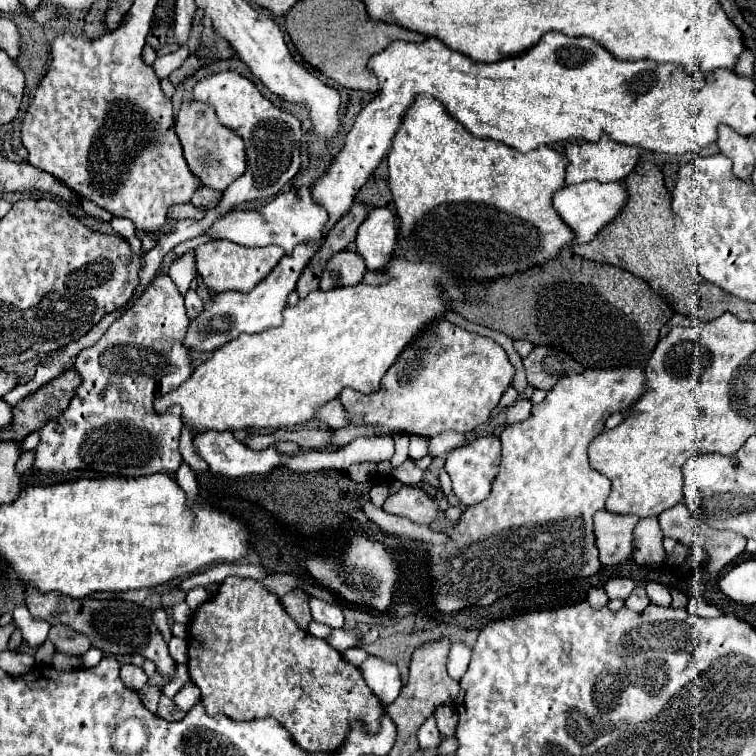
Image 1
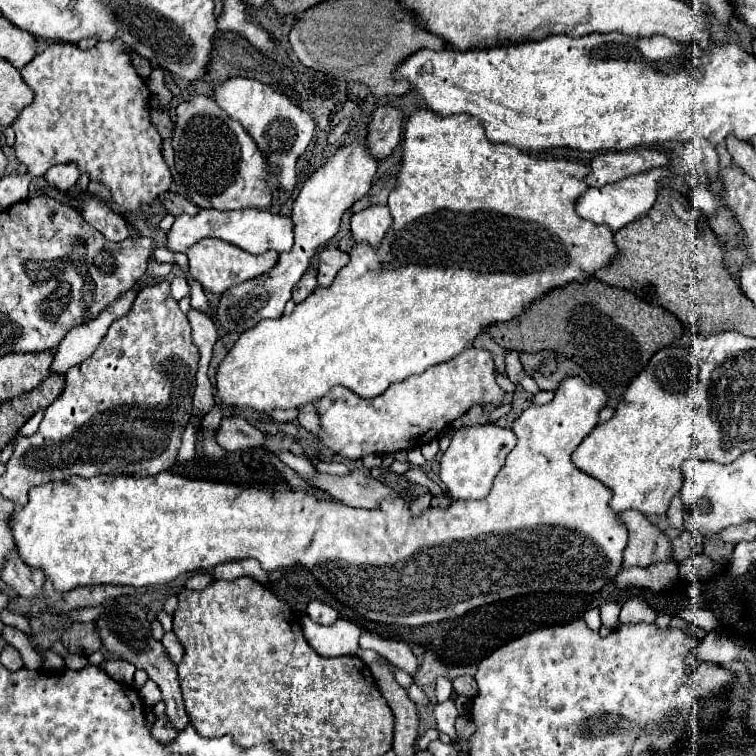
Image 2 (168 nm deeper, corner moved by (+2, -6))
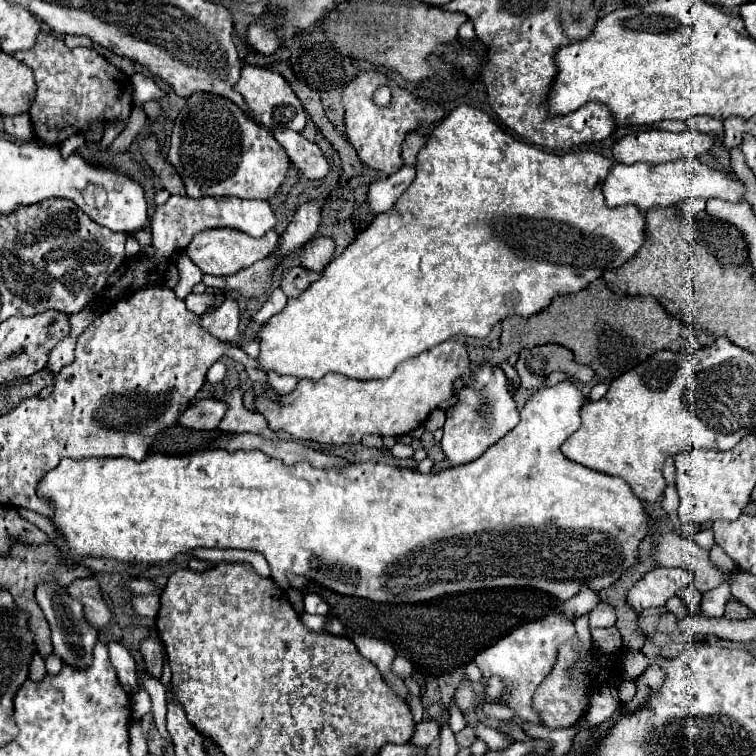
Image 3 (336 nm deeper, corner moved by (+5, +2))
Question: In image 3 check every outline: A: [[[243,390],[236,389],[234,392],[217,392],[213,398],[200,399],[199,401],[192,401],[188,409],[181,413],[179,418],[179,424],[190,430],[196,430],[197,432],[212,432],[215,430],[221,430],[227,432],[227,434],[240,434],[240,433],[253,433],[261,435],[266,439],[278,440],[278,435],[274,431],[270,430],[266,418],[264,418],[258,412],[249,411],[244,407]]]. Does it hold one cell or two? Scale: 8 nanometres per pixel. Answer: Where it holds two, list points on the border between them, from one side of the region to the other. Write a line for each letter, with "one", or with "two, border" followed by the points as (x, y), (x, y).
A: two, border (214, 397), (221, 400), (227, 408), (219, 422), (219, 429)

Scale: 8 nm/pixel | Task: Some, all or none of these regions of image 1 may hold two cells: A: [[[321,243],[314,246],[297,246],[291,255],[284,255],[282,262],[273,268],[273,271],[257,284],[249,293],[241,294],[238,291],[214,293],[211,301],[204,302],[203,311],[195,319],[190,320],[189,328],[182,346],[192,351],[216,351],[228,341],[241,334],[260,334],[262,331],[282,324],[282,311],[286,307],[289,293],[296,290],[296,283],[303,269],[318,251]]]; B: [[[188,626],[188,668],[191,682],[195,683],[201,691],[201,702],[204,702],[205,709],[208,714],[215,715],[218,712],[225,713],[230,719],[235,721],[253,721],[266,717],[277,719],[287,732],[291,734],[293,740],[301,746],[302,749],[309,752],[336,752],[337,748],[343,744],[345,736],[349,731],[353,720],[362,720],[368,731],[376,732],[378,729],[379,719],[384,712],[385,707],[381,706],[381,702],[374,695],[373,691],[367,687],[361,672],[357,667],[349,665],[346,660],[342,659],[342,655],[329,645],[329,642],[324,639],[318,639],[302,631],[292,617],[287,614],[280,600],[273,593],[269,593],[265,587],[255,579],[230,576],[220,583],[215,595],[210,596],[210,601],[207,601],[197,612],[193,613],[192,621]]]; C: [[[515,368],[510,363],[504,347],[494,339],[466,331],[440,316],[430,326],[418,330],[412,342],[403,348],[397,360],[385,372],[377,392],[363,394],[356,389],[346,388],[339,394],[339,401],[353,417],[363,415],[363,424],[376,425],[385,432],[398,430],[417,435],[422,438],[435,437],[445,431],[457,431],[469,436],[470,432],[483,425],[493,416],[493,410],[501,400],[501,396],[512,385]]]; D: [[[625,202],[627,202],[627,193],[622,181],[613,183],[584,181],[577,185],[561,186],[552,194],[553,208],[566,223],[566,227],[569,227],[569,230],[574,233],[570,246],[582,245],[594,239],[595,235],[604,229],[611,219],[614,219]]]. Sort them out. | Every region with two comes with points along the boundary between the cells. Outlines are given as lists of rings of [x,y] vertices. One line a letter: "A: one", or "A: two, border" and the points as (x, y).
A: one
B: one
C: one
D: one

